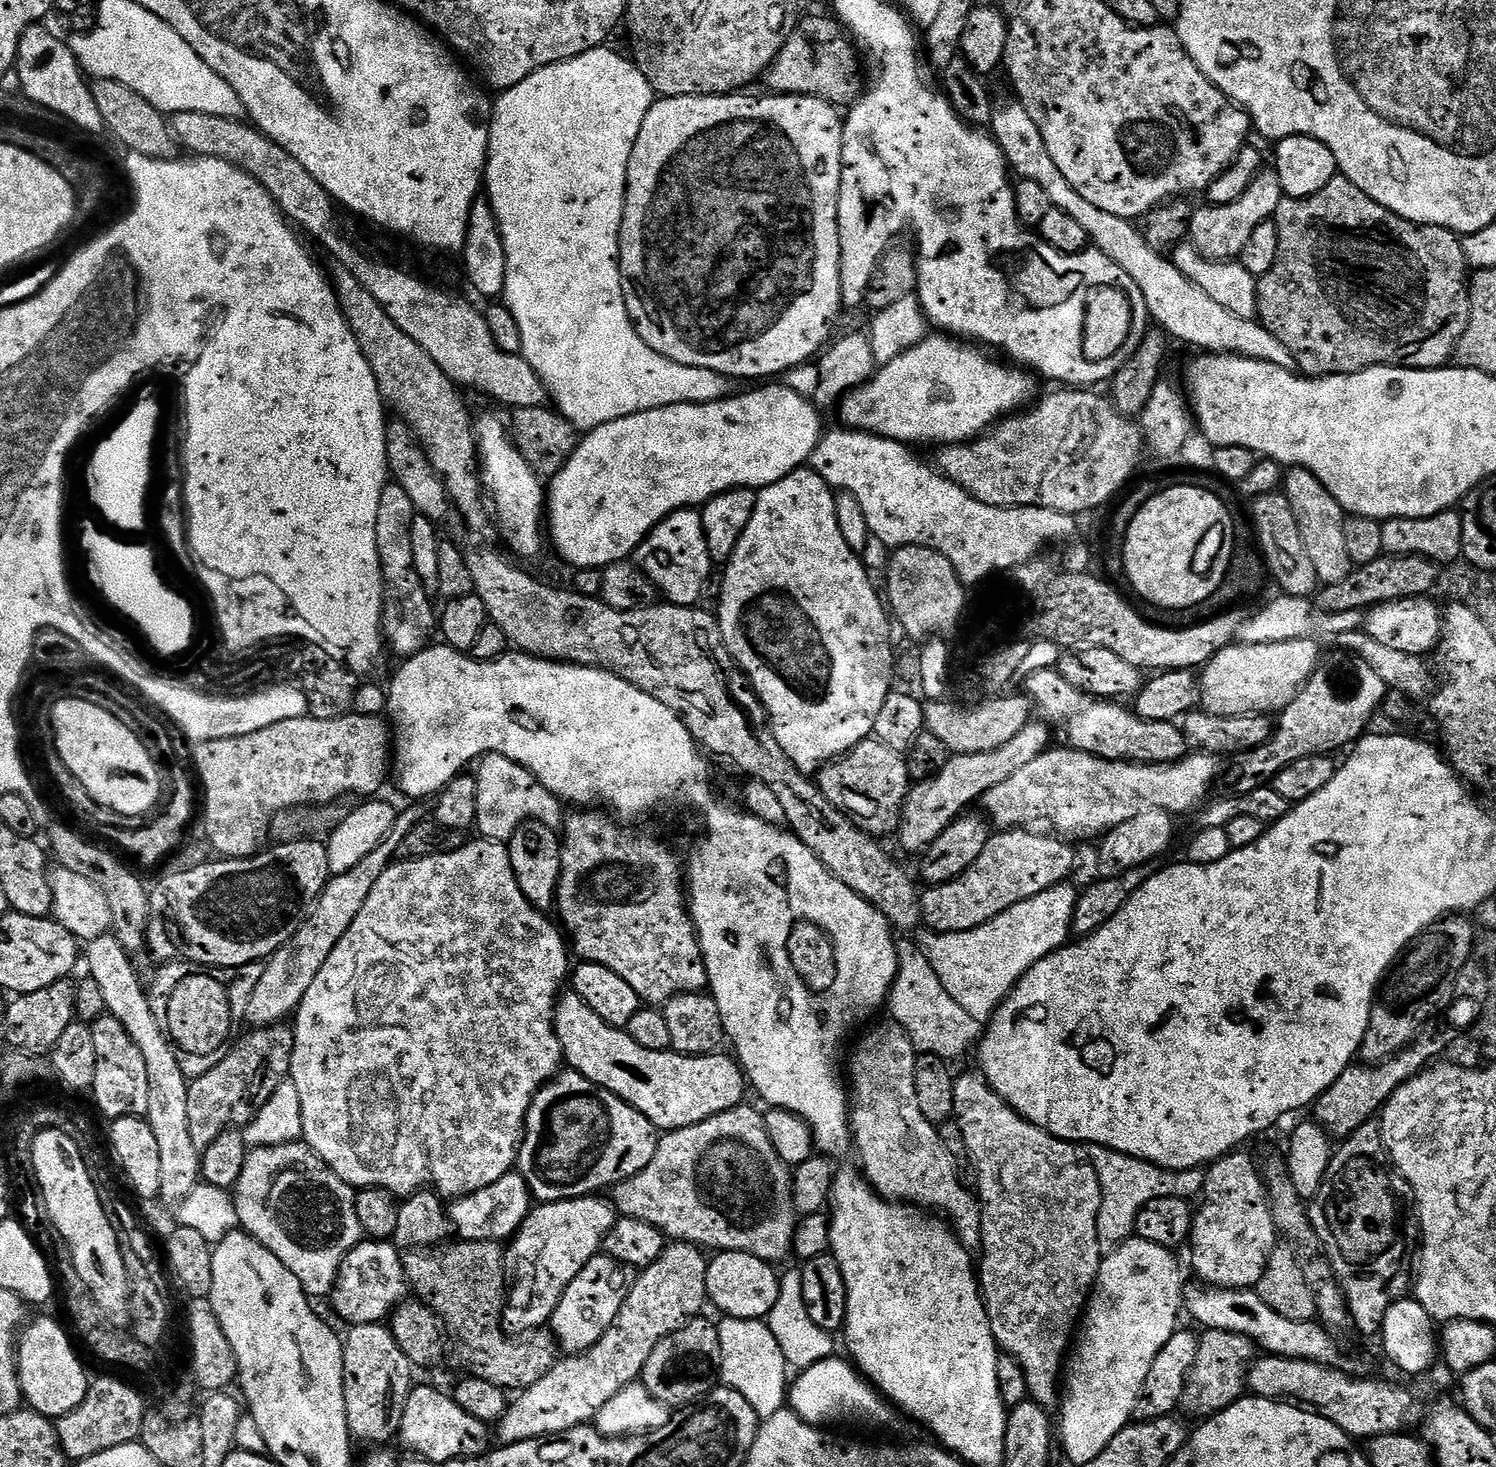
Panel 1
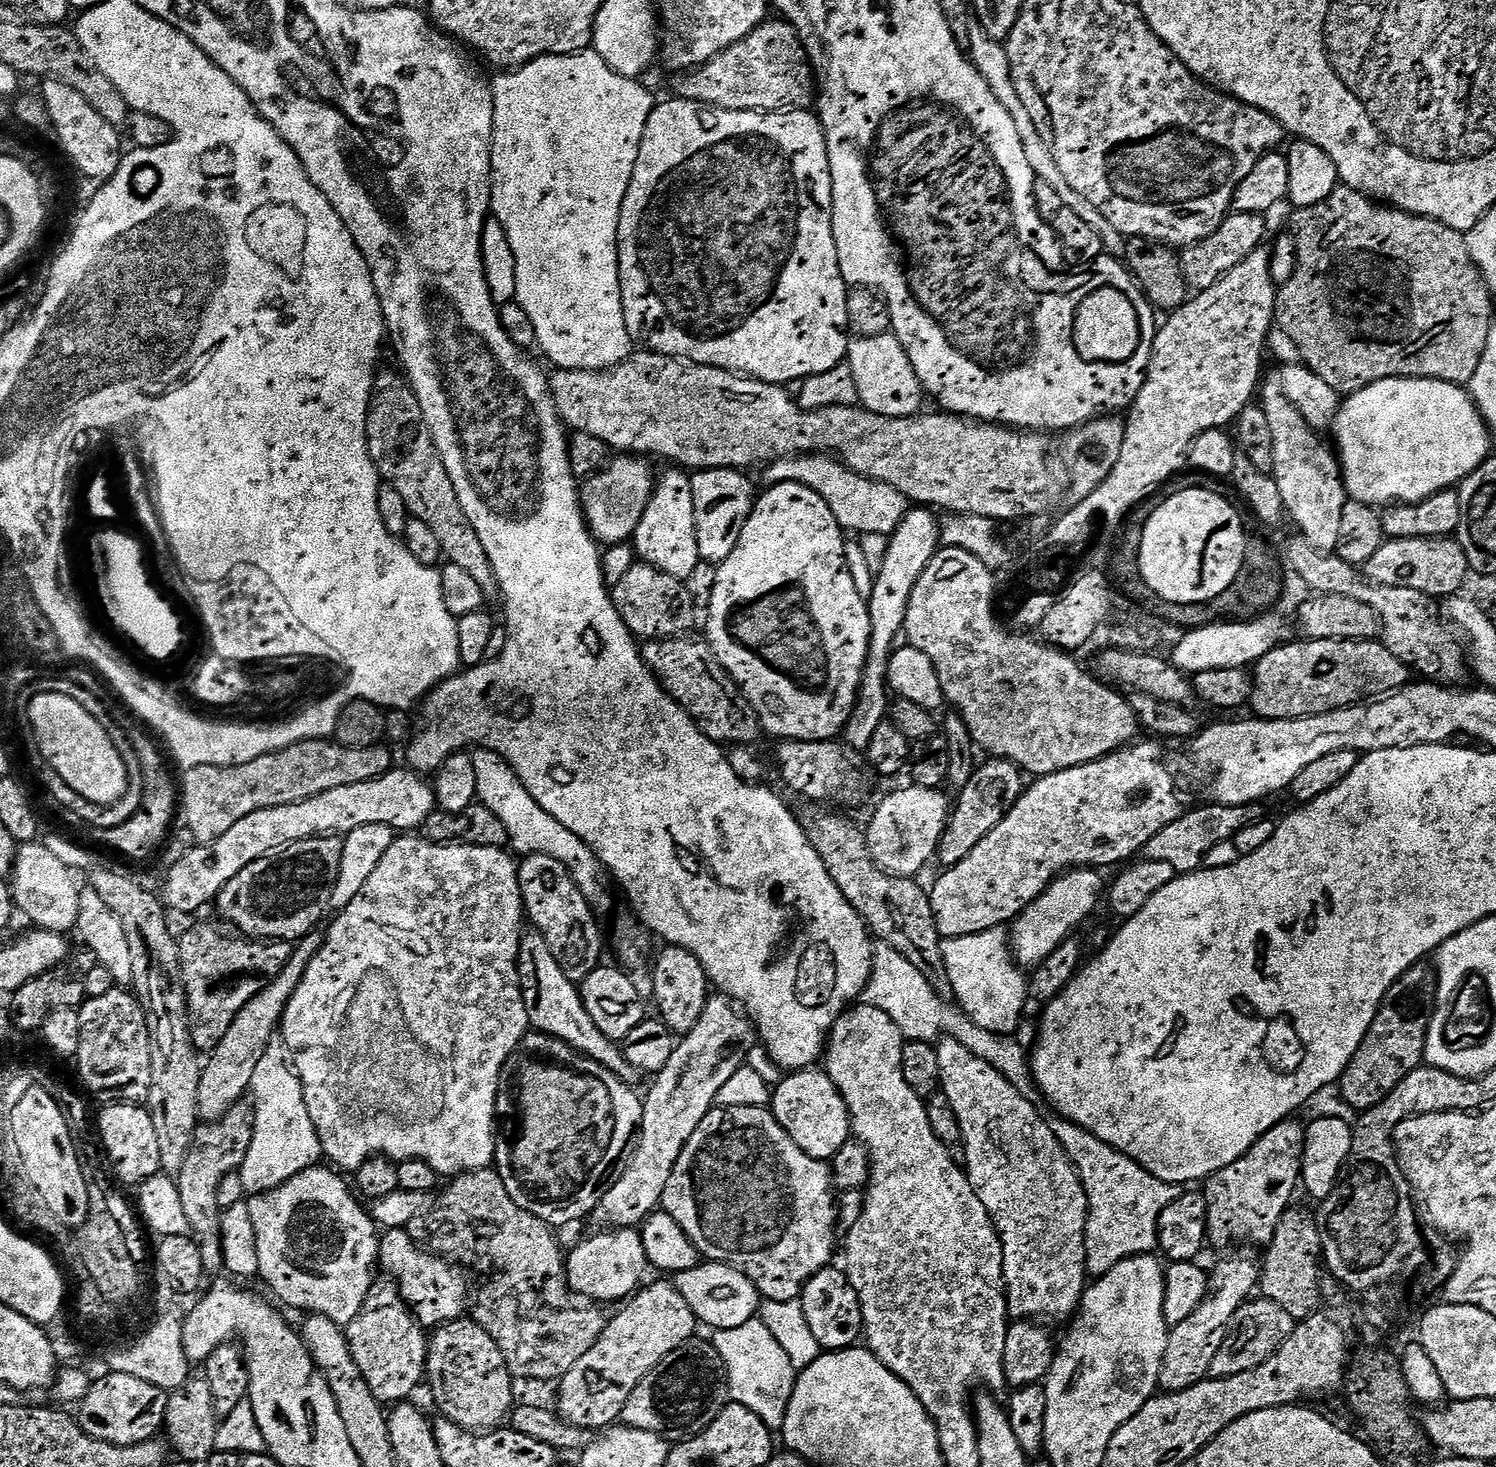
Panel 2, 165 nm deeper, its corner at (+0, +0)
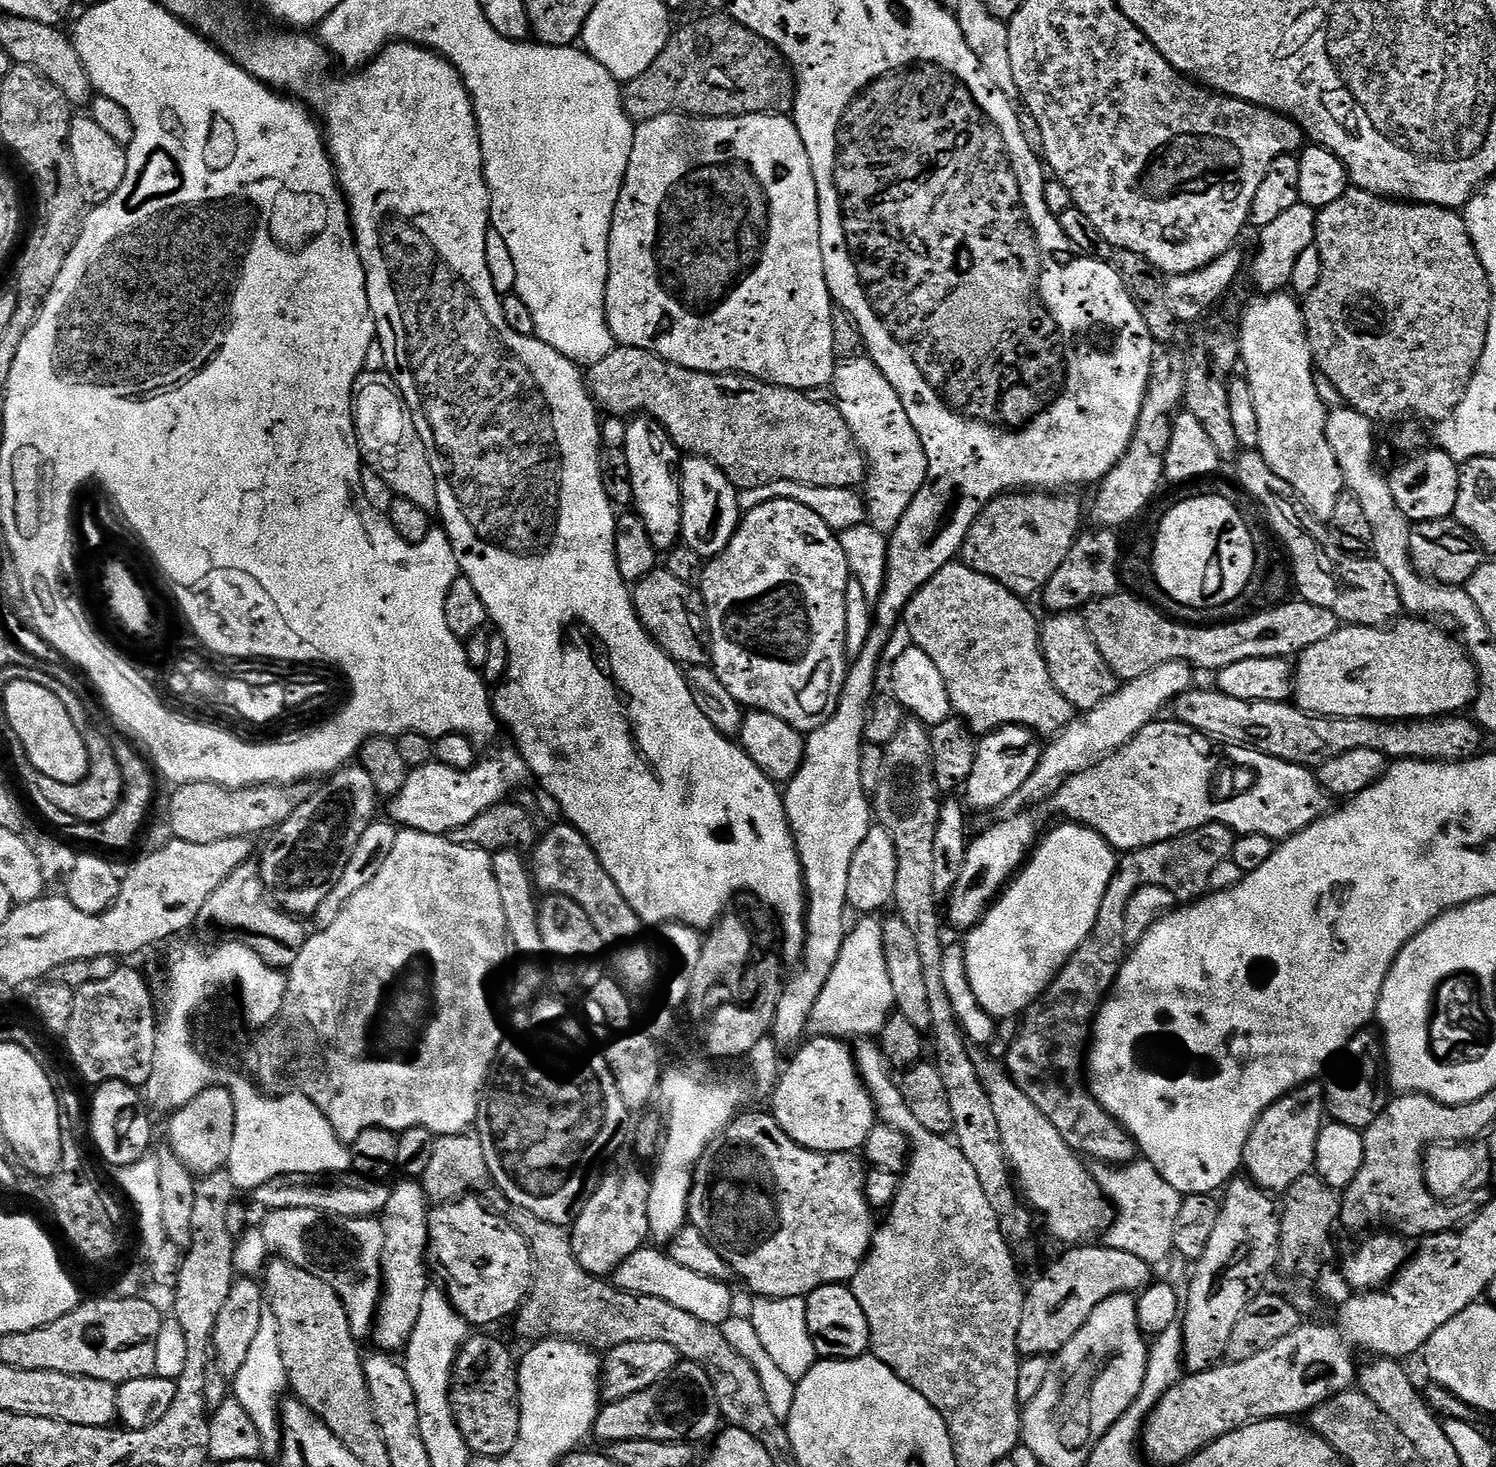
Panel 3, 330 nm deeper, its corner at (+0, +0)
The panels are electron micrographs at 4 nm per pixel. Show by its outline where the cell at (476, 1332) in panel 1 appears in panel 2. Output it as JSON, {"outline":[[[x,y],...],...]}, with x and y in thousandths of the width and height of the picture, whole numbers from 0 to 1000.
{"outline":[[[328,796],[322,796],[320,799],[303,804],[300,807],[302,808],[297,811],[294,818],[297,823],[292,826],[287,825],[283,829],[274,830],[272,836],[274,844],[283,847],[285,853],[297,858],[311,856],[316,859],[319,856],[321,859],[327,859],[332,864],[332,868],[322,877],[319,883],[318,881],[314,892],[315,899],[320,900],[325,909],[333,915],[333,920],[336,920],[336,926],[338,926],[338,931],[346,941],[374,941],[381,934],[381,931],[384,931],[384,928],[386,928],[386,926],[389,926],[389,923],[392,923],[392,920],[400,915],[402,907],[405,907],[406,903],[407,895],[404,895],[399,887],[393,883],[386,885],[383,881],[380,876],[378,853],[374,851],[372,846],[372,840],[369,835],[354,828],[354,825],[349,825],[349,822],[341,817],[334,799]]]}

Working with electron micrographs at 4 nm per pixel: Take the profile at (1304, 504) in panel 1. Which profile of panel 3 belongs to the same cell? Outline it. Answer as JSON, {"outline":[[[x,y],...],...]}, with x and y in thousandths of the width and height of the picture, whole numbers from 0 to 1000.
{"outline":[[[858,198],[842,200],[832,210],[828,231],[841,282],[841,307],[849,320],[864,332],[882,356],[890,355],[896,336],[899,335],[898,327],[888,301],[888,279],[881,271],[881,263],[878,263],[878,246],[872,226],[870,205]]]}

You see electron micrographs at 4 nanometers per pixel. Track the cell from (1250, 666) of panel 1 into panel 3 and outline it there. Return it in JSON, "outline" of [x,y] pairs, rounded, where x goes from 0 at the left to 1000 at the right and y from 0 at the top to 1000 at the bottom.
{"outline":[[[936,421],[924,428],[912,428],[910,425],[905,425],[896,427],[884,438],[878,438],[878,440],[868,445],[865,453],[866,482],[880,488],[928,492],[957,491],[978,486],[978,483],[981,480],[982,482],[989,472],[989,461],[979,440],[975,436],[970,436],[960,425],[962,425],[955,421]]]}

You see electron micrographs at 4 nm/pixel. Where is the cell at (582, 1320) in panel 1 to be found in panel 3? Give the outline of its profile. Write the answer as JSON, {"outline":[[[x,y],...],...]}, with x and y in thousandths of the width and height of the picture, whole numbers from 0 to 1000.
{"outline":[[[414,787],[408,791],[408,796],[401,803],[398,813],[392,819],[388,828],[381,837],[385,860],[395,870],[406,871],[416,860],[427,851],[431,850],[433,839],[433,811],[434,802],[425,796],[426,791],[422,787]]]}

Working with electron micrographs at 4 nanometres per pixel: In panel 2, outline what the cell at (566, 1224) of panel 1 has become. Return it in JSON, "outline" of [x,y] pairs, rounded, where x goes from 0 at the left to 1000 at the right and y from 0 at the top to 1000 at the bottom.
{"outline":[[[483,678],[474,678],[472,683],[472,688],[469,694],[467,694],[467,699],[461,702],[457,706],[454,707],[451,718],[448,718],[448,724],[442,731],[438,731],[436,742],[433,747],[430,748],[430,759],[429,759],[429,768],[428,775],[425,776],[425,783],[413,806],[405,811],[402,819],[398,823],[397,832],[401,836],[409,837],[425,837],[430,834],[435,826],[441,823],[441,817],[445,811],[445,806],[448,806],[448,800],[451,800],[451,795],[459,781],[461,778],[461,773],[467,770],[467,765],[472,762],[472,759],[477,755],[480,744],[495,728],[500,724],[501,716],[506,714],[507,707],[505,699],[500,695],[500,691],[495,685],[493,684],[489,679]]]}

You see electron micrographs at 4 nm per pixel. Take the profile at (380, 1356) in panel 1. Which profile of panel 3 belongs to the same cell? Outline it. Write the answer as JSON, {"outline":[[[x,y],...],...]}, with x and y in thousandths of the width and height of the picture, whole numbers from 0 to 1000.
{"outline":[[[275,803],[267,805],[265,810],[259,813],[259,819],[253,830],[257,846],[254,858],[255,883],[251,896],[250,911],[255,922],[265,923],[272,919],[274,909],[282,896],[282,885],[287,877],[287,862],[286,860],[286,827],[287,819],[283,813],[283,806]]]}

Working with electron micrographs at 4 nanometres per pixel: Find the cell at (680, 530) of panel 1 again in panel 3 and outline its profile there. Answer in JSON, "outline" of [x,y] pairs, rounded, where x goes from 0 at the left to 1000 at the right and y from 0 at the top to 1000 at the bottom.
{"outline":[[[426,282],[419,289],[416,305],[418,309],[418,318],[421,318],[424,348],[429,353],[429,356],[432,356],[432,362],[434,364],[439,377],[446,378],[456,368],[456,345],[453,327],[456,309],[437,284]]]}

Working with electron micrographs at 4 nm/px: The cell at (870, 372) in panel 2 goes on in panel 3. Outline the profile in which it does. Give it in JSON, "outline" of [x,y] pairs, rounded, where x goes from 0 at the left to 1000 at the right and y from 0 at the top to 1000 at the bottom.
{"outline":[[[576,244],[559,247],[555,264],[563,285],[566,285],[580,317],[580,357],[584,361],[596,364],[620,327],[620,313],[616,301],[608,288],[608,282],[606,282],[606,277],[603,277],[603,271],[584,245]]]}

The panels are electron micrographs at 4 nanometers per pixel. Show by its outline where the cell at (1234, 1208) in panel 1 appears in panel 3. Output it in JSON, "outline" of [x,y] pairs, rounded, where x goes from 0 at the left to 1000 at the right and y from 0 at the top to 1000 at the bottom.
{"outline":[[[884,738],[871,739],[870,742],[854,748],[854,751],[850,753],[841,762],[838,770],[836,770],[830,794],[834,804],[853,814],[860,813],[868,803],[875,801],[879,797],[880,779],[886,766]]]}

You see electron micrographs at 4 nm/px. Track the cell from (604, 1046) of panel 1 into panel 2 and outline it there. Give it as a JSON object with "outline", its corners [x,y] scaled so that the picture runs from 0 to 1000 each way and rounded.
{"outline":[[[353,634],[348,639],[348,650],[346,650],[346,667],[349,680],[352,683],[353,697],[359,703],[364,703],[366,706],[378,710],[384,717],[394,721],[397,724],[405,727],[416,739],[425,740],[429,736],[427,728],[417,721],[415,712],[412,710],[405,708],[400,699],[397,699],[397,694],[392,691],[392,686],[388,680],[388,674],[378,664],[376,664],[376,658],[368,650],[368,645],[365,645],[365,639],[358,634]]]}

